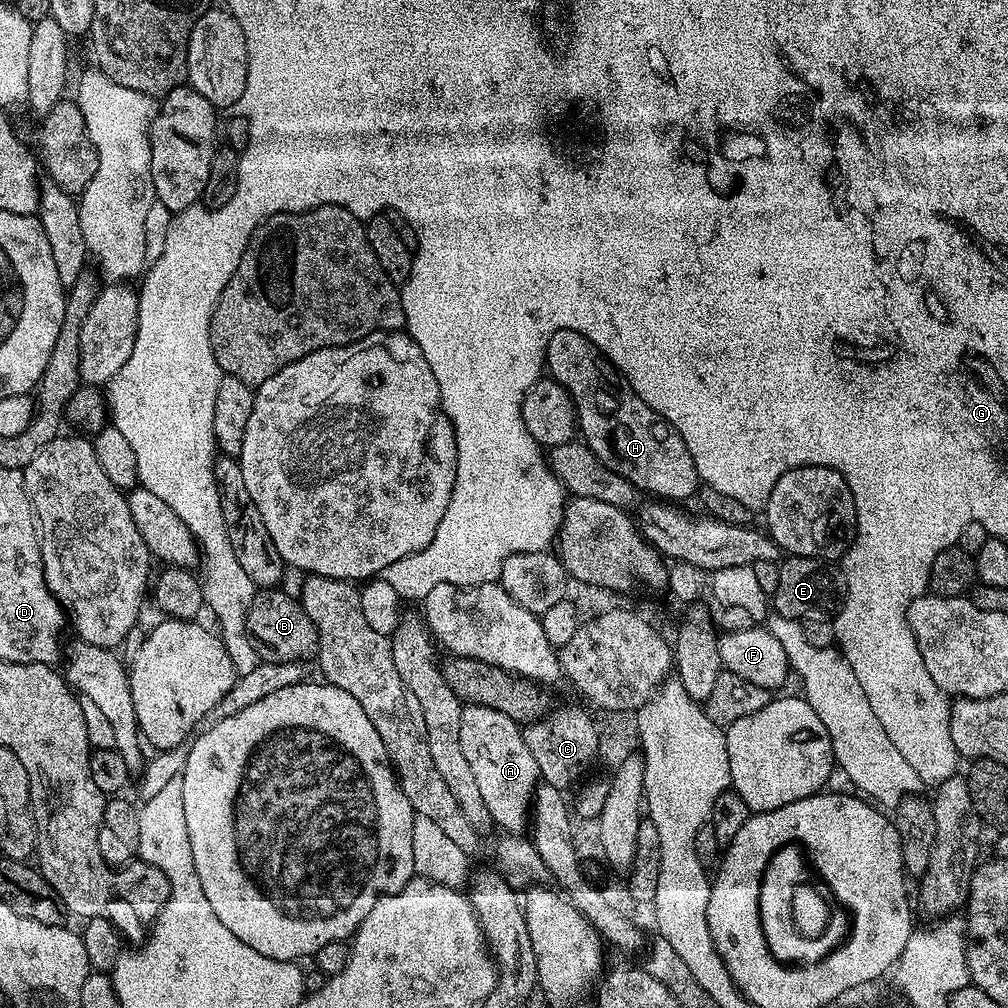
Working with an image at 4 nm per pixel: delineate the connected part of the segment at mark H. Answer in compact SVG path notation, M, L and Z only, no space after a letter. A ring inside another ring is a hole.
M558 330L554 338L550 338L546 350L546 372L570 394L576 407L579 435L610 471L629 480L641 493L649 492L652 495L649 497L659 498L664 502L682 502L678 500L697 495L702 481L696 472L694 458L690 458L690 450L686 450L686 442L676 433L674 426L670 426L670 422L666 422L658 413L650 410L650 406L639 400L631 388L622 387L620 373L585 336L574 330Z

